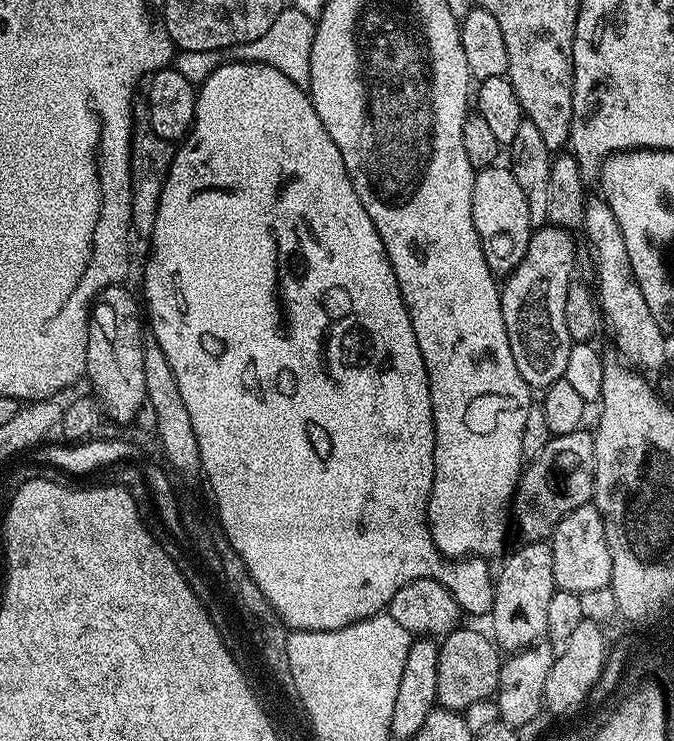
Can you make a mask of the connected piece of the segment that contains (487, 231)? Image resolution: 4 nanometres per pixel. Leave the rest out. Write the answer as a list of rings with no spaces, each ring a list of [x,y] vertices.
[[[497,162],[490,168],[481,168],[476,172],[472,213],[474,230],[478,230],[478,238],[482,242],[486,266],[490,266],[493,276],[507,278],[518,262],[522,262],[534,231],[526,194],[522,194],[522,186],[518,186],[518,178],[514,178],[511,168]]]

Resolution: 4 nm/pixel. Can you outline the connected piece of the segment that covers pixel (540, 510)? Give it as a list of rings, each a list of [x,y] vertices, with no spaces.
[[[587,430],[553,436],[550,442],[546,442],[542,454],[531,457],[529,464],[532,465],[521,471],[516,491],[510,500],[521,541],[547,541],[555,533],[558,522],[562,522],[570,510],[578,510],[578,506],[591,501],[595,461],[594,435]]]

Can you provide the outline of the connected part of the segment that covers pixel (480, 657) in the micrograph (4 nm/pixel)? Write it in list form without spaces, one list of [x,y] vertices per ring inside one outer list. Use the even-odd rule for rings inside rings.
[[[457,626],[439,641],[439,646],[436,687],[436,702],[439,707],[463,713],[465,708],[474,706],[474,702],[495,697],[500,687],[502,656],[491,635],[484,633],[483,636],[476,628]]]

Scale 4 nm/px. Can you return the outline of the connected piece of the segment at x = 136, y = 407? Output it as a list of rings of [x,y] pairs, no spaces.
[[[111,284],[96,295],[88,314],[86,346],[86,380],[92,383],[91,391],[100,401],[103,415],[120,424],[130,423],[139,414],[140,407],[143,409],[146,404],[146,373],[142,370],[146,328],[142,323],[141,305],[138,300],[136,305],[135,298],[126,289],[119,284]]]

